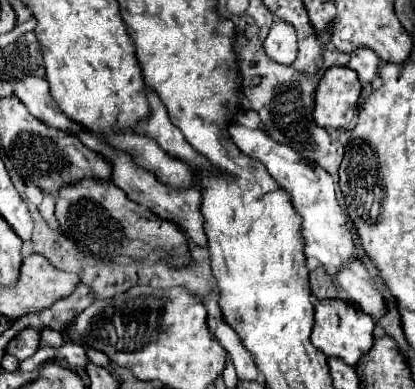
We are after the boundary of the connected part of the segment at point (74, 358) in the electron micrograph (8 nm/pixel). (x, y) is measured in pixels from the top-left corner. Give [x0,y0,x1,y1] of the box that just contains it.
[39,340,89,368]

